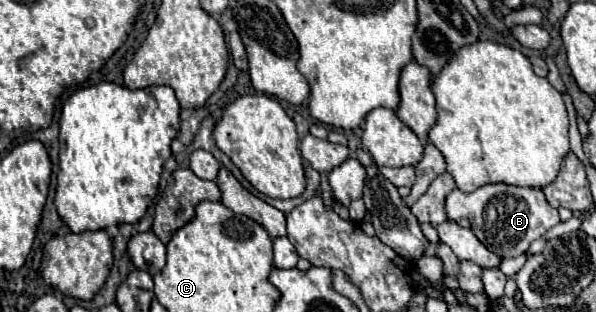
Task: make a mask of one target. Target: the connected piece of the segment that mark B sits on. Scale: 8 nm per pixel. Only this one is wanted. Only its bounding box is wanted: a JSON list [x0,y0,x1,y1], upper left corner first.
[446,185,560,257]

